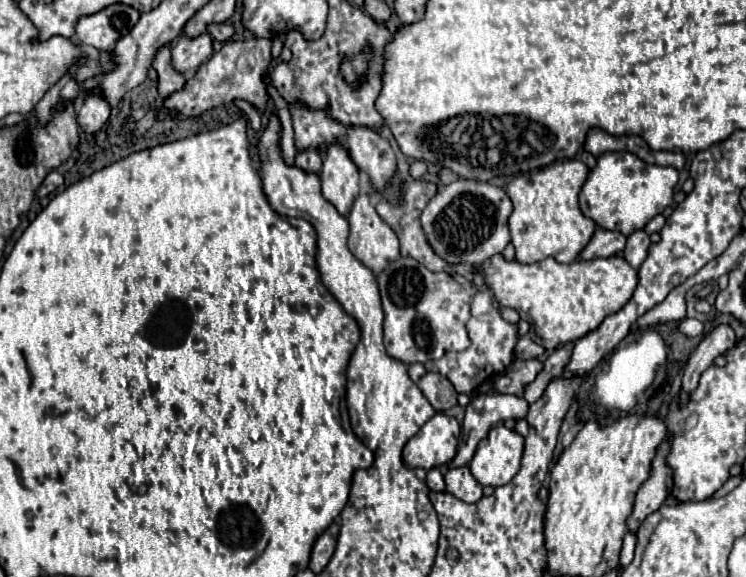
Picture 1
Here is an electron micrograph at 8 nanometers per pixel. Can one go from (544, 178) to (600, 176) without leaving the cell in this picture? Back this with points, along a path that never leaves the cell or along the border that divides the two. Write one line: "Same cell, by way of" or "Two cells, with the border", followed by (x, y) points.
Two cells, with the border (590, 170), (589, 176), (579, 193), (578, 202), (581, 213), (585, 217), (592, 219), (597, 227)

